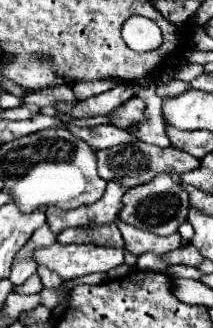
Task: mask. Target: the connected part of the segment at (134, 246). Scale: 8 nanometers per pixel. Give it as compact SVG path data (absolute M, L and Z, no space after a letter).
M116 221L120 233L122 233L122 239L124 239L124 249L128 249L130 253L136 253L136 255L142 255L142 253L148 253L148 251L154 251L154 253L168 253L172 249L178 247L178 237L176 235L168 235L168 237L158 237L158 235L152 235L148 231L142 231L142 229L136 229L124 221Z

